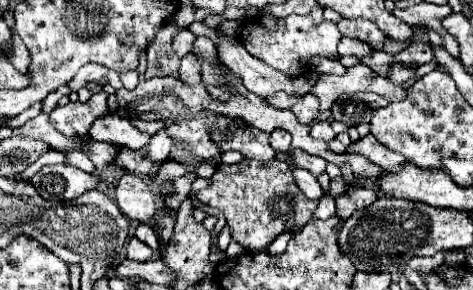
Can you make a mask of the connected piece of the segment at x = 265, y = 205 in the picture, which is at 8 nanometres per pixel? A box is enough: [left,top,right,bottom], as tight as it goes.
[196,160,316,252]

